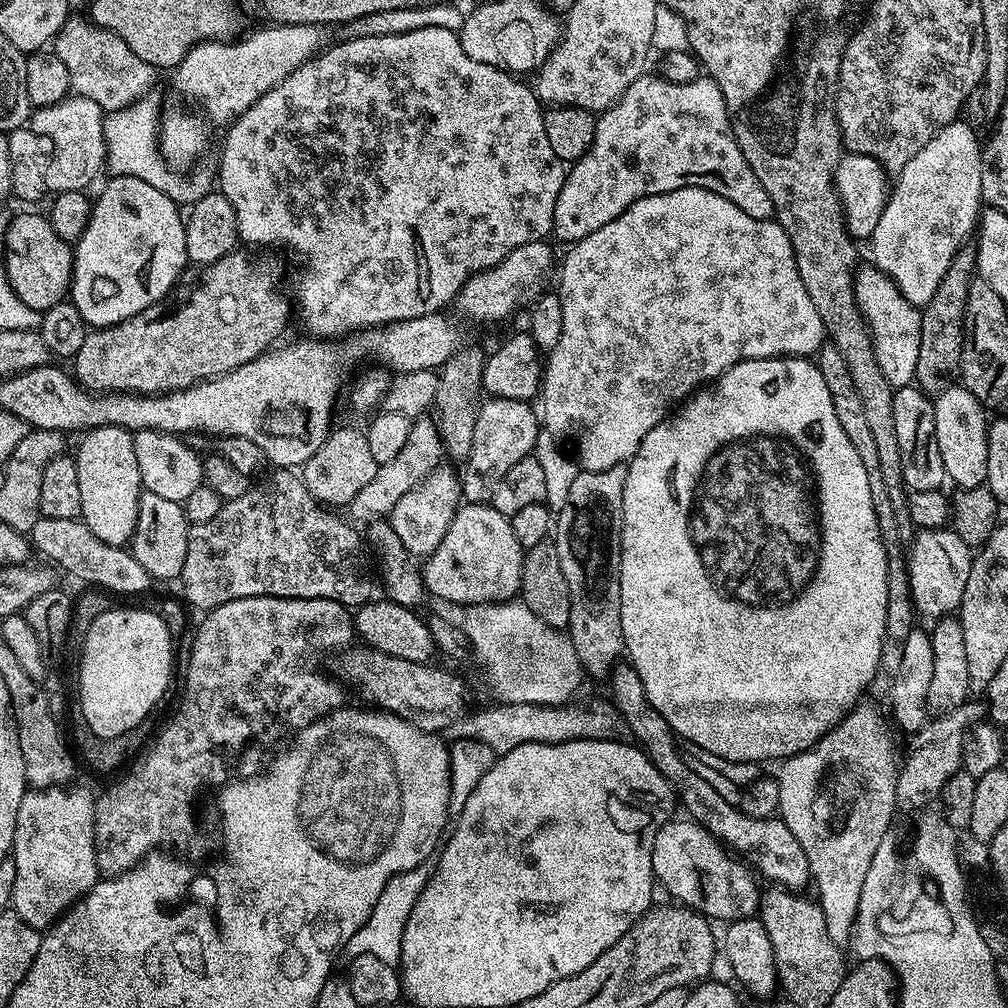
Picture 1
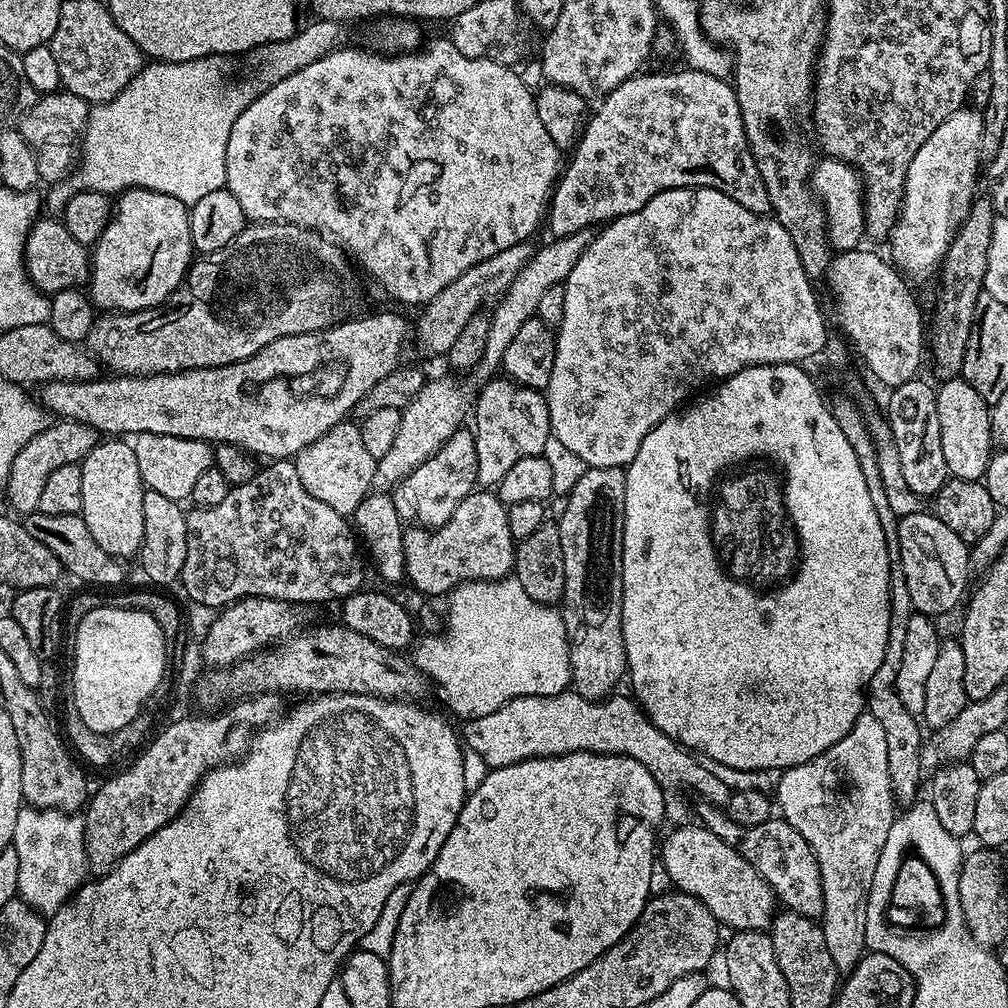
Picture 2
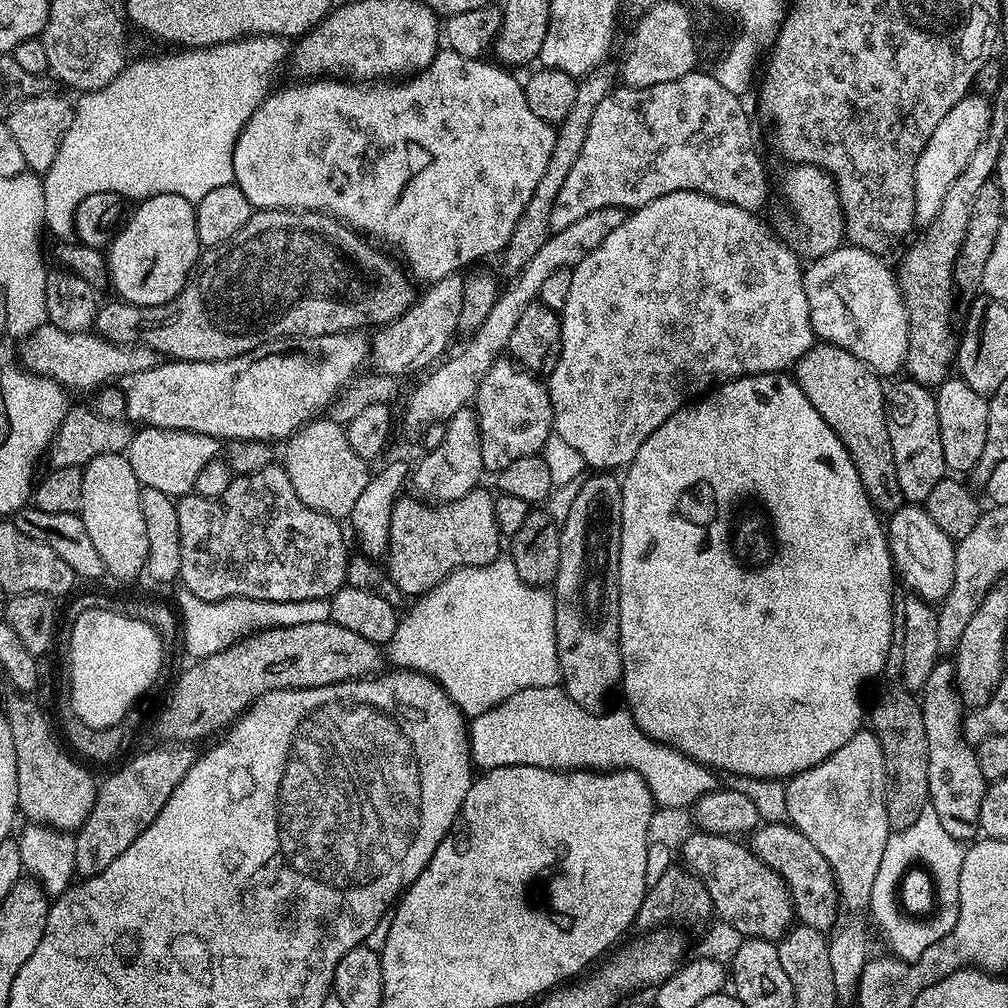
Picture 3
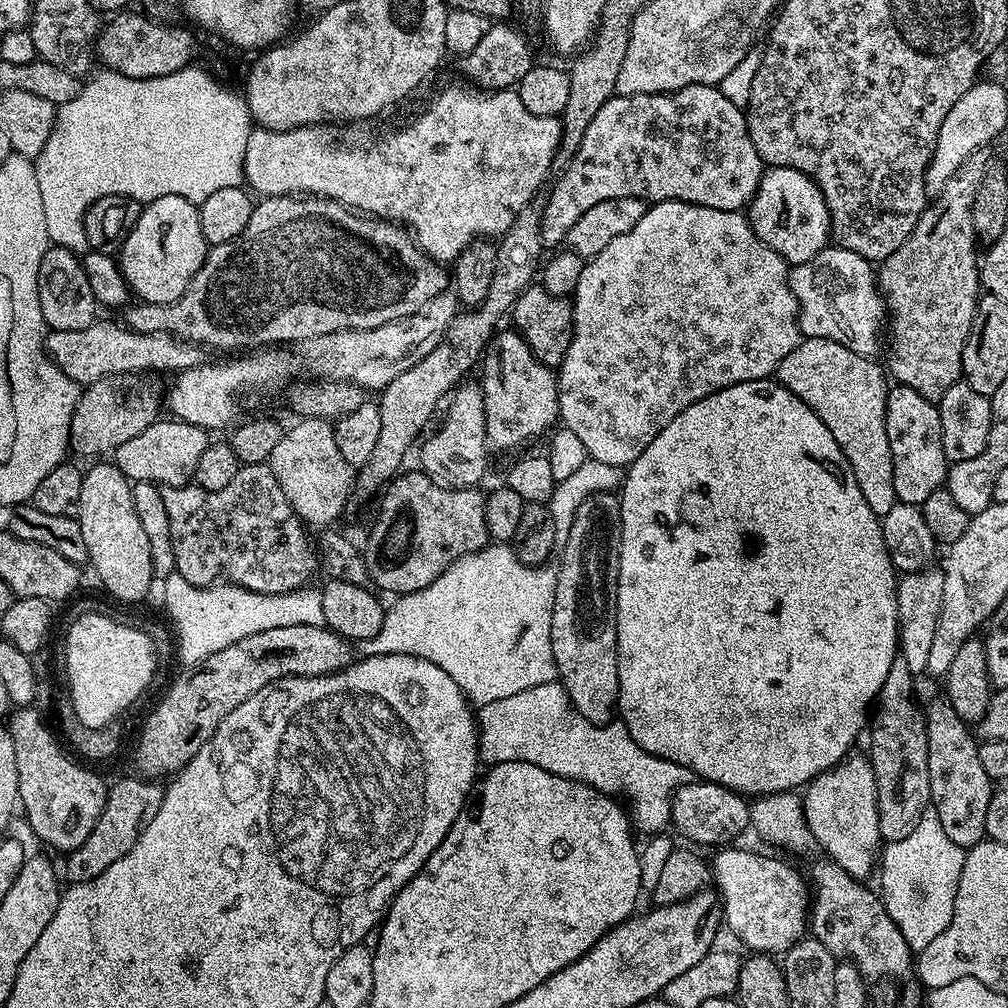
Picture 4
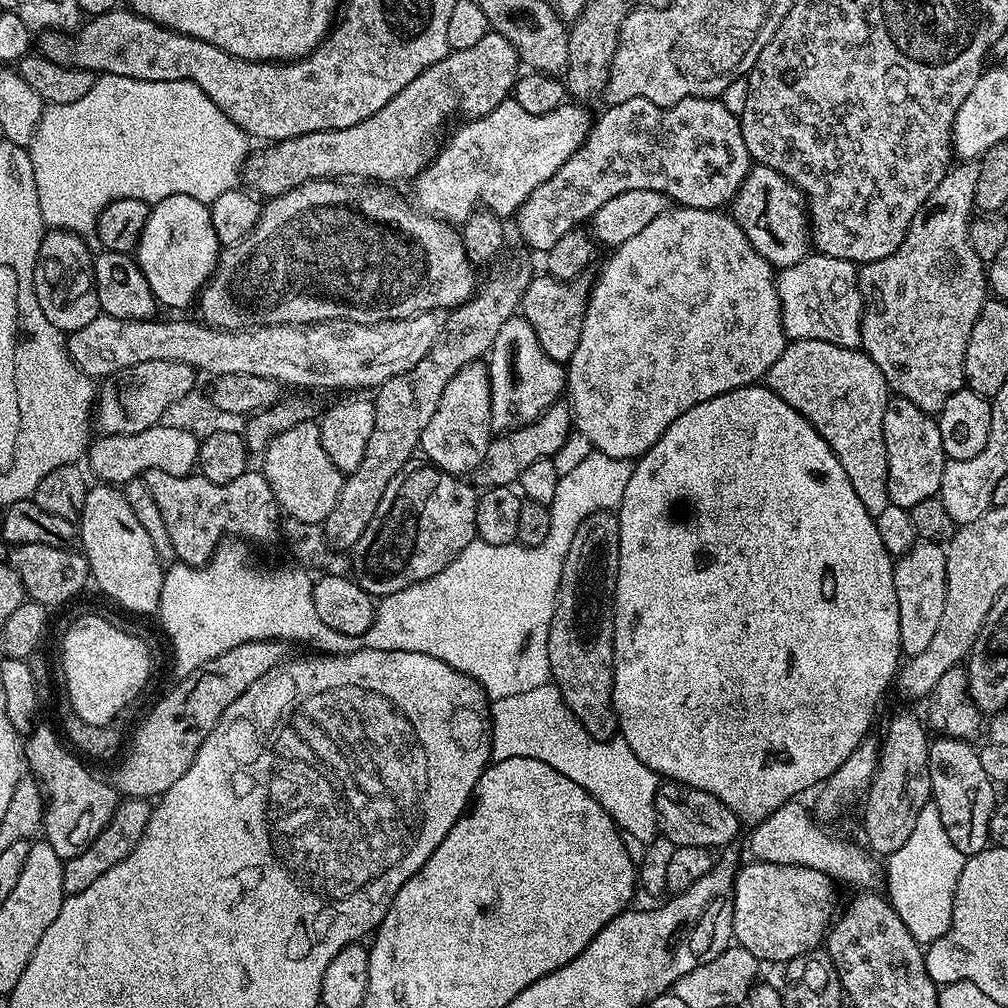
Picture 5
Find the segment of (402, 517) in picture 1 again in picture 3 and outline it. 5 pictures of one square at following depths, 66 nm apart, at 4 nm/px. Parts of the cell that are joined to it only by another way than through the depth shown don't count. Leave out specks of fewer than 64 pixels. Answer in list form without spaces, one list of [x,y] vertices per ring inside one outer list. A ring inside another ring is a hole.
[[[471,407],[458,410],[443,425],[444,433],[440,441],[424,456],[420,465],[415,465],[410,476],[410,484],[417,488],[425,501],[449,504],[451,500],[470,494],[481,483],[480,476],[485,475],[482,466],[482,446],[480,445],[480,430],[476,421],[475,411]]]

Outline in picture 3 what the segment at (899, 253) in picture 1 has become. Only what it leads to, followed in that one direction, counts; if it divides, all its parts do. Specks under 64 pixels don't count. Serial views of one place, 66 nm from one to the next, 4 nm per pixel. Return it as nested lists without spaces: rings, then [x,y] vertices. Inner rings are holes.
[[[969,94],[938,122],[934,134],[930,134],[930,142],[922,150],[918,158],[918,166],[914,174],[914,202],[916,203],[916,219],[921,225],[927,226],[938,214],[942,206],[942,198],[946,198],[946,190],[962,174],[966,162],[970,162],[970,154],[974,154],[978,142],[988,133],[992,104],[983,95]]]

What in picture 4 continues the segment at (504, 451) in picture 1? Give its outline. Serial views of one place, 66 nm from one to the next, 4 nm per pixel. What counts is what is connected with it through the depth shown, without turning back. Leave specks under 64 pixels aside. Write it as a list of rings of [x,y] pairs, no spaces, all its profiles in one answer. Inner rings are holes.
[[[499,331],[488,345],[482,357],[484,377],[478,380],[486,406],[486,438],[493,453],[512,452],[530,443],[535,436],[547,433],[560,415],[557,373],[534,358],[519,332],[504,331]]]

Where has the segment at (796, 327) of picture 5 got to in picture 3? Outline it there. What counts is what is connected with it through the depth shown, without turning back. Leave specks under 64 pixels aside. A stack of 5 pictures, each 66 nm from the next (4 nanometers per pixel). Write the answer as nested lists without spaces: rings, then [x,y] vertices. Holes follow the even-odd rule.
[[[841,246],[830,254],[811,261],[803,269],[803,273],[813,337],[825,344],[838,345],[842,350],[854,354],[854,358],[861,360],[877,376],[887,378],[892,375],[895,377],[895,372],[904,368],[910,342],[910,326],[908,308],[904,304],[904,296],[900,293],[897,273],[893,269],[891,272],[880,260],[883,259],[877,253]]]

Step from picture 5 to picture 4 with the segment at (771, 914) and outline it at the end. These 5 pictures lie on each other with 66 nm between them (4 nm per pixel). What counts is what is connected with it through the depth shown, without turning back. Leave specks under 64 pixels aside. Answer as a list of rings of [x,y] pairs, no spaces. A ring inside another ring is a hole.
[[[724,846],[710,860],[710,876],[722,897],[722,916],[726,928],[756,954],[783,954],[799,940],[805,939],[810,924],[810,890],[799,872],[776,856],[763,856],[760,852],[747,852],[740,846]]]

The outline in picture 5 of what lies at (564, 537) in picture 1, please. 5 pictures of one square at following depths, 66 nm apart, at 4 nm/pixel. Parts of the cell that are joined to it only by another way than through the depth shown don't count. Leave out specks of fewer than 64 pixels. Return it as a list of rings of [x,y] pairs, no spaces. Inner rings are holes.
[[[615,511],[595,512],[581,522],[580,529],[570,542],[566,562],[562,566],[560,592],[548,635],[551,683],[556,685],[566,706],[582,722],[594,738],[611,740],[617,735],[616,712],[612,708],[612,597],[616,594],[616,575],[620,557],[620,517]]]

